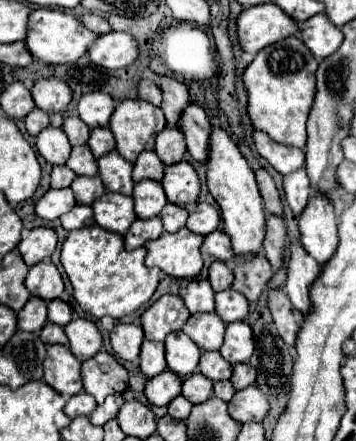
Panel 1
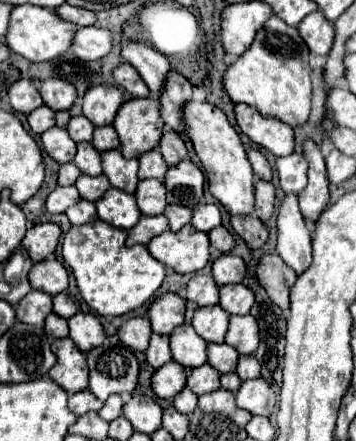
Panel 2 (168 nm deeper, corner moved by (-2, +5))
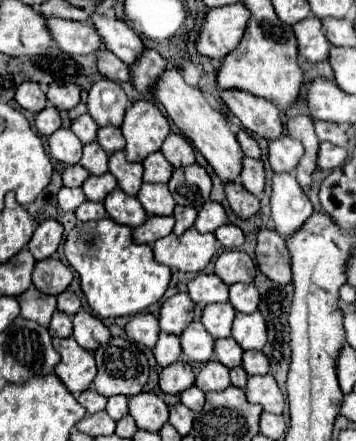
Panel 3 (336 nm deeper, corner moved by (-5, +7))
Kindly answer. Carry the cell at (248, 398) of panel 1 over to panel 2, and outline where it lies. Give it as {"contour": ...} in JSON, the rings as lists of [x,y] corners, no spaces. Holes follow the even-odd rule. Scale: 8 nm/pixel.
{"contour":[[[263,378],[245,380],[239,388],[239,392],[235,394],[235,400],[237,400],[239,408],[243,408],[251,414],[257,414],[257,416],[269,416],[277,402],[273,390],[269,388],[269,384]]]}

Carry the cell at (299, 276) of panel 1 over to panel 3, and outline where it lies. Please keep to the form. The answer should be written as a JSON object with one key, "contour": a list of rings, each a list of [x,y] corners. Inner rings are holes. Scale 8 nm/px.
{"contour":[[[292,172],[274,174],[270,206],[272,206],[272,220],[284,240],[292,236],[314,212],[312,202],[308,200],[306,192],[300,188]]]}

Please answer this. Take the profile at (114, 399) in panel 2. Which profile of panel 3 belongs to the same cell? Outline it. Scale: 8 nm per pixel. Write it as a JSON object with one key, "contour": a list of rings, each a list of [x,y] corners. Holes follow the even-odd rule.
{"contour":[[[110,396],[110,398],[108,398],[106,412],[108,412],[114,420],[120,420],[122,416],[128,414],[128,398],[126,398],[126,396]]]}

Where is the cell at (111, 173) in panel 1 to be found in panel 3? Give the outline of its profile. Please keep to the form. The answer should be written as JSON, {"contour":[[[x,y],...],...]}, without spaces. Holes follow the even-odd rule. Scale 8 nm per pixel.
{"contour":[[[124,152],[110,154],[110,172],[118,180],[118,188],[130,196],[136,196],[142,186],[142,164],[128,162]]]}

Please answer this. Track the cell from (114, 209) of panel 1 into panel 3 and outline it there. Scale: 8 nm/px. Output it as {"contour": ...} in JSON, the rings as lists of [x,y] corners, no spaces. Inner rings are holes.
{"contour":[[[116,188],[114,192],[110,192],[106,196],[104,206],[106,206],[106,212],[112,220],[116,220],[118,224],[130,226],[130,228],[144,224],[148,218],[142,204],[134,196],[124,194],[120,188]]]}

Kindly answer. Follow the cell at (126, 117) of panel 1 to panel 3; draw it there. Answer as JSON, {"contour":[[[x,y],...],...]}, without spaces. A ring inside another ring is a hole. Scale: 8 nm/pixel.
{"contour":[[[140,100],[134,102],[124,116],[122,134],[126,138],[126,160],[142,162],[148,154],[158,152],[166,136],[170,134],[170,126],[166,116],[154,102]]]}

